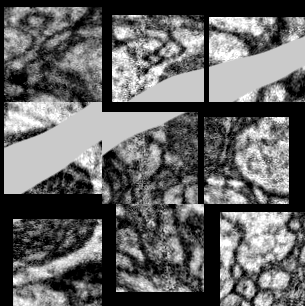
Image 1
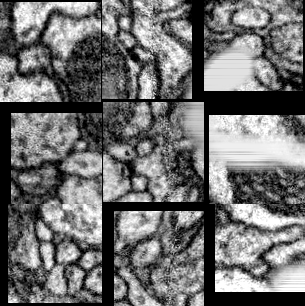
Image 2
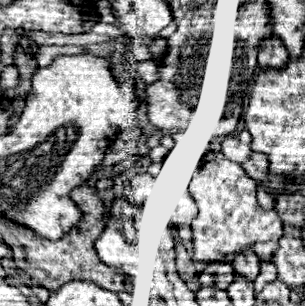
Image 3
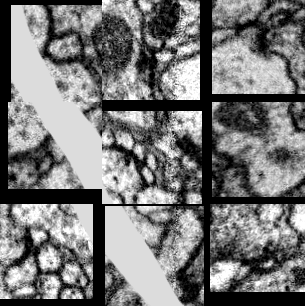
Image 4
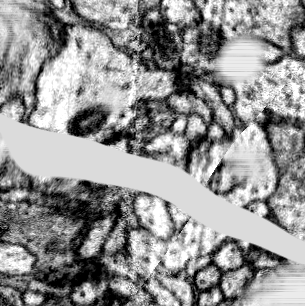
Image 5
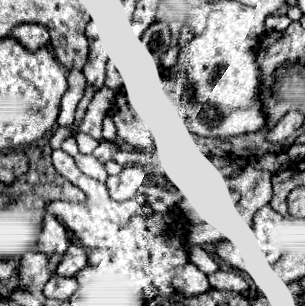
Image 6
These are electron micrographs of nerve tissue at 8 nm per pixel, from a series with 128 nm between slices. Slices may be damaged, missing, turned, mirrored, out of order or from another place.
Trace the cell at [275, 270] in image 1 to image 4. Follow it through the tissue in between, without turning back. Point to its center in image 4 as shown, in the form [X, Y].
[48, 259]

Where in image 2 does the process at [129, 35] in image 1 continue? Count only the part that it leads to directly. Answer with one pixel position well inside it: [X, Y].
[182, 30]

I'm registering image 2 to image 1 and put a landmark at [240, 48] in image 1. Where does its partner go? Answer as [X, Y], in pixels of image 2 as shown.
[61, 39]

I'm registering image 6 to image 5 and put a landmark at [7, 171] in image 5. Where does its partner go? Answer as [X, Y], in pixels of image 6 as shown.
[282, 131]

